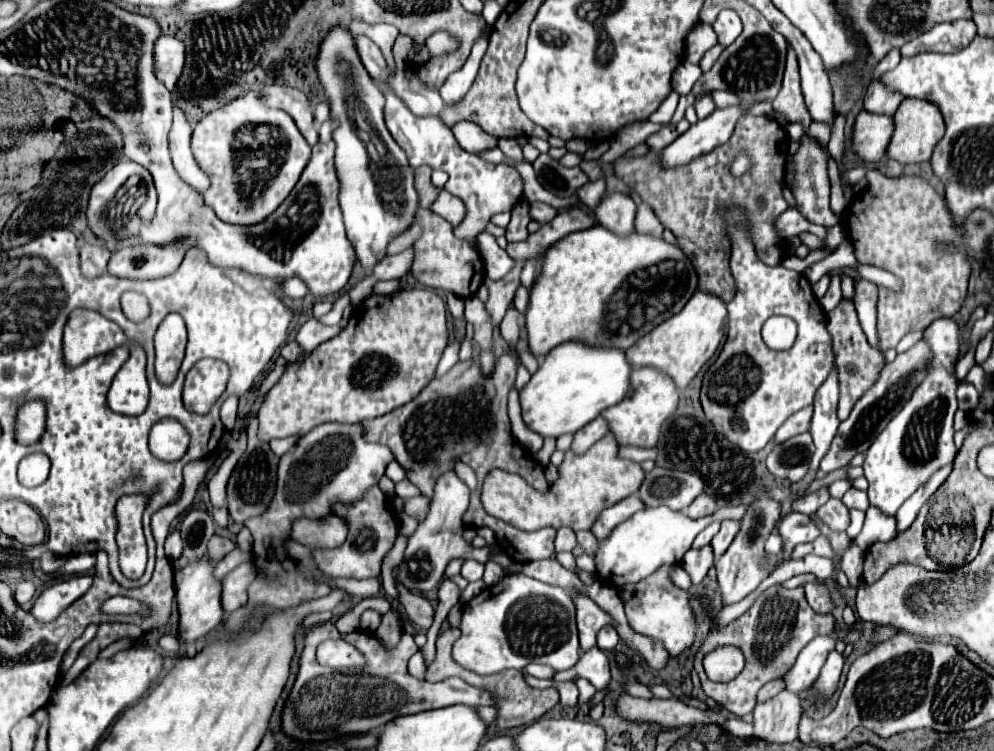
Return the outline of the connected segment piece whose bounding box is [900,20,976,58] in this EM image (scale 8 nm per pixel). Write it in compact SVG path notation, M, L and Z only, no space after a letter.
M956 20L956 22L944 22L934 26L930 32L914 38L912 42L904 44L900 48L900 54L904 58L922 54L922 52L948 52L956 54L956 50L962 50L972 42L976 36L976 24L972 20Z

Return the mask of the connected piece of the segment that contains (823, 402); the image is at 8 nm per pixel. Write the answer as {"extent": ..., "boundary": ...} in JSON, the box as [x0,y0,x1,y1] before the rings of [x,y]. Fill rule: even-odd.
{"extent":[810,370,840,470],"boundary":[[[832,370],[832,374],[828,374],[828,378],[816,390],[814,398],[814,416],[810,434],[816,444],[816,454],[812,458],[812,470],[818,470],[818,464],[828,452],[832,438],[838,430],[840,420],[836,416],[836,404],[838,404],[838,374],[836,370]]]}

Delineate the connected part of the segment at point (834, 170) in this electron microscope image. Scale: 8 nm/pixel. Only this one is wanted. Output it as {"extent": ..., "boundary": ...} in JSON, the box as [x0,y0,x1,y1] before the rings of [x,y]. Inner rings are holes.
{"extent":[828,158,846,213],"boundary":[[[832,158],[828,160],[828,166],[830,166],[830,207],[834,213],[841,213],[846,208],[846,203],[842,180],[840,180],[840,170]]]}

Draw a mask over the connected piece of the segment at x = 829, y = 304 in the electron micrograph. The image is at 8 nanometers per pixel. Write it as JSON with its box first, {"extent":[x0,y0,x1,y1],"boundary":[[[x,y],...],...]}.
{"extent":[819,274,842,312],"boundary":[[[836,274],[834,278],[832,278],[832,282],[830,282],[830,288],[828,288],[828,292],[819,299],[820,308],[824,310],[824,312],[830,312],[832,308],[836,308],[836,304],[842,300],[842,290],[840,290],[840,276]]]}

